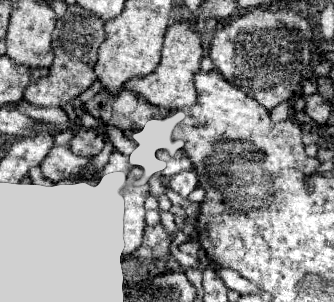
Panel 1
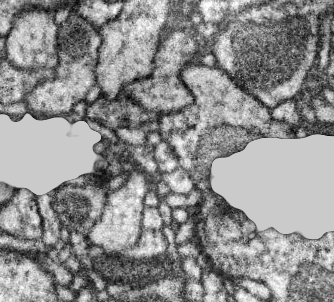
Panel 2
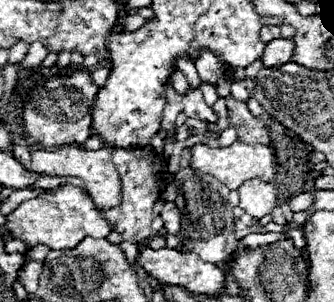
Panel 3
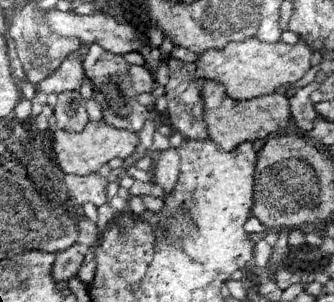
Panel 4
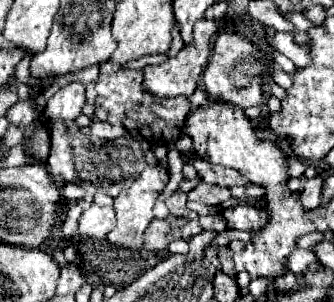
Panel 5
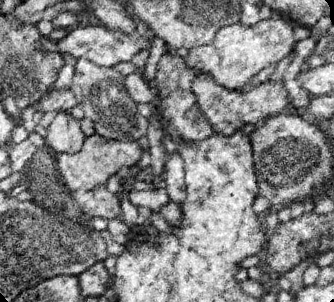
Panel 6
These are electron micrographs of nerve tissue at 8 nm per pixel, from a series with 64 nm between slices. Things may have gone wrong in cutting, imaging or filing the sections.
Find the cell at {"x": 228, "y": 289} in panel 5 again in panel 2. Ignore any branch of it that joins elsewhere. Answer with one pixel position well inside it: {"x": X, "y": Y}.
{"x": 215, "y": 297}

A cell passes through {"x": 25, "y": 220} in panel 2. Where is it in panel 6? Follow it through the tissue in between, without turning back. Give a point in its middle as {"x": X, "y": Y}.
{"x": 26, "y": 73}

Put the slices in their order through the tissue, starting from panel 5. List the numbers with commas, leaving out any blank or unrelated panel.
5, 3, 6, 4, 1, 2

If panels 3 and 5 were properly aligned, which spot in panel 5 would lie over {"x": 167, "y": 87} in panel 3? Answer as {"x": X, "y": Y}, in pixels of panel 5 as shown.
{"x": 227, "y": 173}

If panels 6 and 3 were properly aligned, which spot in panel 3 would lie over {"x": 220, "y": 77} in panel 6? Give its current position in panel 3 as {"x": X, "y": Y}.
{"x": 92, "y": 203}

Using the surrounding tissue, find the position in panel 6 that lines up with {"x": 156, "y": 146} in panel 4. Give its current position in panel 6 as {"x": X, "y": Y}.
{"x": 155, "y": 148}

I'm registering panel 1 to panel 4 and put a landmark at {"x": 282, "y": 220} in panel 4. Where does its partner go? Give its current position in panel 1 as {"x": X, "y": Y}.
{"x": 284, "y": 85}

